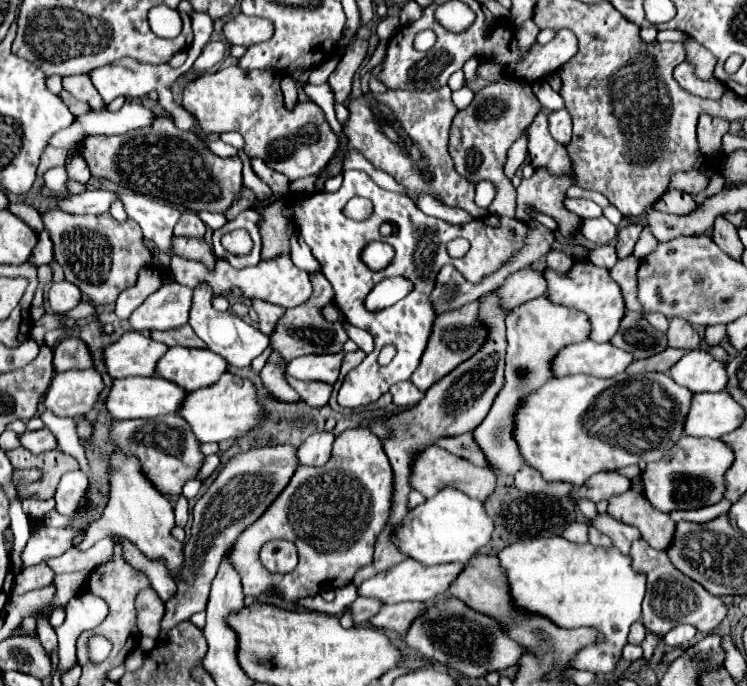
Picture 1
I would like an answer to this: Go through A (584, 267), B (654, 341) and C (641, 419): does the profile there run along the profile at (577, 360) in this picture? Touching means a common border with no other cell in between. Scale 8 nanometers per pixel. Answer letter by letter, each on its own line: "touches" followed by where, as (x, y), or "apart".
A: touches (598, 341)
B: touches (623, 349)
C: touches (590, 375)

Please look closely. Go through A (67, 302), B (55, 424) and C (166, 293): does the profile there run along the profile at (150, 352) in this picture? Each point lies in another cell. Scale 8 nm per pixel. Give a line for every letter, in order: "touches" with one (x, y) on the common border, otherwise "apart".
A: apart
B: apart
C: touches (139, 330)

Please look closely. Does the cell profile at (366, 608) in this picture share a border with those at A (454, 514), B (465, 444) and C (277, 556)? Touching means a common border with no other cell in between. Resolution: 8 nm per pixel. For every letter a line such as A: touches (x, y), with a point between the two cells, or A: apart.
A: apart
B: apart
C: apart

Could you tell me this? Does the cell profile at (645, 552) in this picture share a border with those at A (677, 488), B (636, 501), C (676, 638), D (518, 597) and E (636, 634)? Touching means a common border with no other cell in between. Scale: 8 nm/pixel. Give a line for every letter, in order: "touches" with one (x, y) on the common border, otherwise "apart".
A: apart
B: touches (651, 546)
C: touches (685, 623)
D: touches (646, 583)
E: touches (643, 625)

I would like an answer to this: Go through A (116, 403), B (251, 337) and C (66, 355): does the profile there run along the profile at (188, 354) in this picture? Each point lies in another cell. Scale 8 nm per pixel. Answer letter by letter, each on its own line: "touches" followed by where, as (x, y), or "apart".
A: touches (172, 381)
B: touches (218, 354)
C: apart

